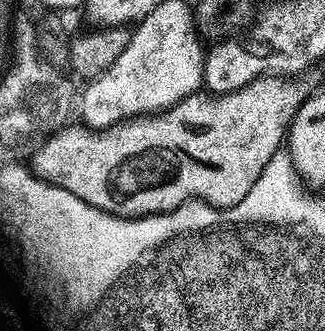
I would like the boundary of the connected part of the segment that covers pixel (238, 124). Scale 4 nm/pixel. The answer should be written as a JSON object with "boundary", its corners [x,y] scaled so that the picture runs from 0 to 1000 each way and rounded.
{"boundary":[[[809,233],[778,242],[772,254],[757,254],[754,263],[735,266],[726,278],[662,290],[600,284],[566,296],[551,314],[535,314],[532,323],[508,329],[489,344],[452,344],[382,363],[369,375],[351,375],[342,387],[268,387],[249,369],[218,369],[123,438],[117,456],[98,474],[98,495],[132,535],[188,556],[215,580],[237,583],[252,604],[268,604],[271,613],[298,628],[323,631],[326,640],[378,647],[403,659],[452,653],[477,640],[523,640],[532,628],[548,628],[578,604],[631,604],[665,628],[711,628],[717,616],[738,610],[738,598],[751,598],[751,586],[763,586],[763,574],[775,574],[775,562],[788,562],[788,538],[800,538],[800,526],[812,526],[812,502],[825,502],[825,489],[837,489],[837,465],[862,456],[883,420],[892,396],[892,366],[905,360],[905,344],[917,332],[923,290],[892,278],[892,266],[880,254],[889,251],[852,233]]]}

